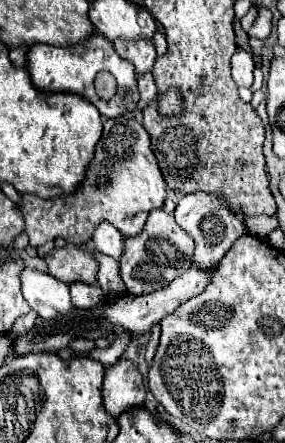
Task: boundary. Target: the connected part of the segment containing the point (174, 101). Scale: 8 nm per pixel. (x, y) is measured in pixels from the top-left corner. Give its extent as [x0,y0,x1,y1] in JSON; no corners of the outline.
[159,88,183,114]

